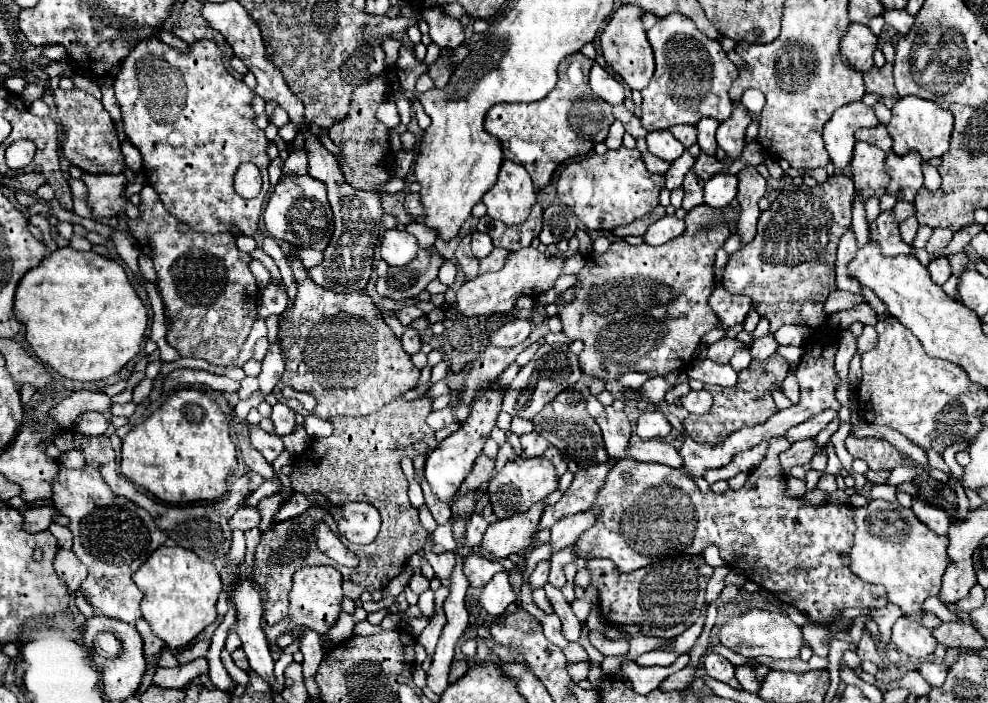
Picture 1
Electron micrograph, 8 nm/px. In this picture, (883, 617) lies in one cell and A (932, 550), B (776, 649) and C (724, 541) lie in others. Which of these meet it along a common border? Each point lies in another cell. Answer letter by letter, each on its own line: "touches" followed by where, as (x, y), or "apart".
A: touches (896, 606)
B: apart
C: touches (878, 605)

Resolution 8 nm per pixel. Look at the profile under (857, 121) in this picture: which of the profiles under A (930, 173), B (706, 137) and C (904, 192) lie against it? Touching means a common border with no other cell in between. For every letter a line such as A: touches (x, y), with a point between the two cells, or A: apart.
A: apart
B: apart
C: apart

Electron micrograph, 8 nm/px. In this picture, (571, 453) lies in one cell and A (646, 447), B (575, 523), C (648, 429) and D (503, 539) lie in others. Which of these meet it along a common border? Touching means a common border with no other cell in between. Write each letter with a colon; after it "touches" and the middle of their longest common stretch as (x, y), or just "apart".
A: apart
B: apart
C: apart
D: apart

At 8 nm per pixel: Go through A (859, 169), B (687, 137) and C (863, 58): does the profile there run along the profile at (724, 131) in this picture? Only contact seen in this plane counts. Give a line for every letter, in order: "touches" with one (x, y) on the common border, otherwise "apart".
A: apart
B: apart
C: apart

